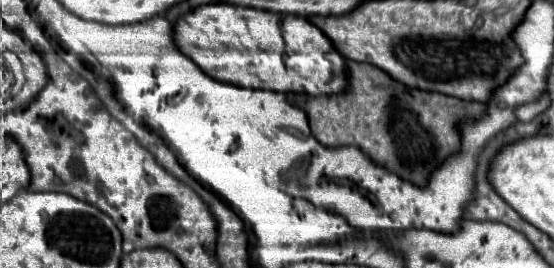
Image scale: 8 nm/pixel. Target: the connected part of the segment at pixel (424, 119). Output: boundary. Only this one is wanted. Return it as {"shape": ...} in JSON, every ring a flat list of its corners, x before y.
{"shape":[[350,61,348,69,350,85,342,95,306,99,304,111,308,115,312,135,324,147,354,145,376,165,390,169,400,179,416,187,426,187,432,171,436,171,450,155,460,151,460,125,478,121,488,109,484,103,462,101,450,95,430,91,422,93,418,89,410,91,370,63]]}

